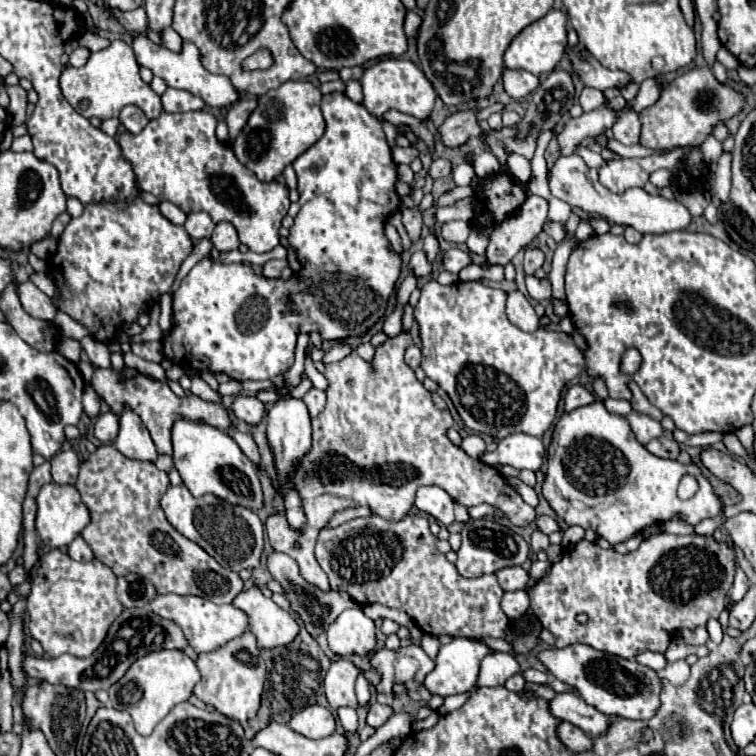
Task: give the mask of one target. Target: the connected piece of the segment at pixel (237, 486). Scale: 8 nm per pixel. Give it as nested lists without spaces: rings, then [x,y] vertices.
[[[178,420],[172,428],[172,446],[174,466],[180,472],[184,486],[196,498],[204,494],[214,494],[220,500],[236,506],[246,506],[252,512],[258,512],[264,506],[264,494],[256,466],[244,456],[240,446],[226,432],[202,422]]]

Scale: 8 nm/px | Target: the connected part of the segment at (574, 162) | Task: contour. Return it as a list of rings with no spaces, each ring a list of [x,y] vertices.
[[[578,154],[572,156],[560,156],[552,168],[550,174],[550,192],[564,200],[570,206],[576,206],[584,210],[586,214],[592,216],[602,216],[612,224],[622,224],[622,226],[632,226],[640,234],[664,234],[664,232],[676,232],[676,230],[686,230],[692,222],[692,214],[686,210],[684,204],[678,200],[668,200],[664,196],[648,194],[644,188],[630,188],[622,196],[606,190],[598,182],[598,172],[588,168],[584,160]]]

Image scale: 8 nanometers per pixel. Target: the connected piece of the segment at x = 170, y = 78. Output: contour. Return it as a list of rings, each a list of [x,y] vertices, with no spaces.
[[[140,34],[140,36],[136,36],[132,48],[134,48],[134,54],[136,54],[136,62],[138,62],[140,66],[150,68],[150,70],[154,72],[154,76],[160,76],[160,78],[166,82],[166,86],[170,86],[170,88],[180,88],[180,90],[186,90],[186,92],[190,92],[190,94],[194,94],[194,96],[200,96],[208,106],[226,108],[226,106],[232,106],[232,104],[238,100],[238,96],[240,96],[240,92],[234,88],[234,84],[230,82],[228,76],[210,74],[210,72],[202,66],[198,48],[196,48],[192,42],[188,42],[188,40],[182,42],[182,50],[180,50],[180,54],[178,54],[178,52],[170,52],[168,48],[164,48],[164,46],[160,46],[160,44],[154,44],[152,40],[148,40],[146,36]]]

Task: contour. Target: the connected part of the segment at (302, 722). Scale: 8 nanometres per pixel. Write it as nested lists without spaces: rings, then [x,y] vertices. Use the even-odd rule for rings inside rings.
[[[308,706],[302,712],[294,714],[288,722],[290,728],[306,738],[326,738],[334,734],[334,716],[324,706]]]

